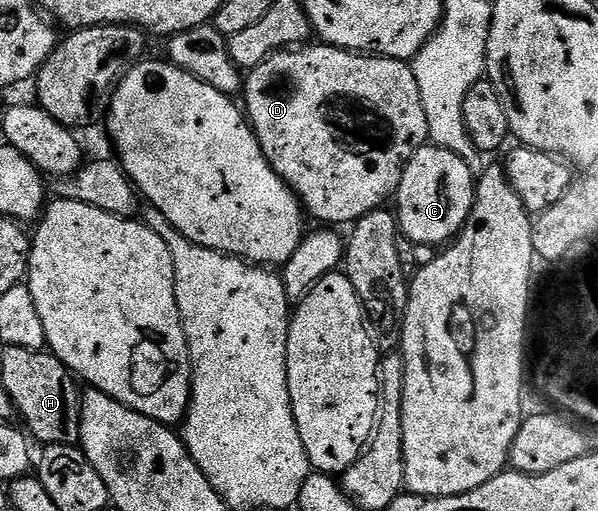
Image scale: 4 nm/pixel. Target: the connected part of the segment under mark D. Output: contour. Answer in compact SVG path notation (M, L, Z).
M305 45L300 49L286 49L276 51L269 55L260 65L254 67L243 79L243 111L247 116L253 132L257 134L259 145L275 173L285 184L292 189L301 206L310 216L314 215L321 225L337 225L333 223L346 223L352 225L367 213L384 208L385 203L394 198L397 187L401 184L401 178L405 172L405 166L412 161L420 147L430 142L427 129L427 113L423 110L423 97L419 97L419 81L415 81L415 73L412 66L403 59L386 59L379 55L344 51L342 47L330 47L328 45Z

